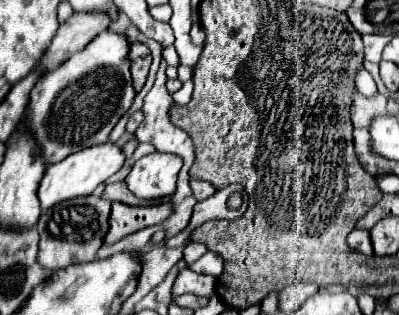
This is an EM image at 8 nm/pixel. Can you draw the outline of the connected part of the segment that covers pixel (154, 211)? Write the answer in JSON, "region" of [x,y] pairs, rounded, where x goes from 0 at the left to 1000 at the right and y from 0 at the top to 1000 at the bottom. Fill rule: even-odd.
{"region":[[[283,638],[278,651],[278,689],[273,689],[273,733],[258,759],[258,778],[283,778],[288,765],[308,759],[323,740],[338,740],[348,727],[409,708],[434,676],[434,644],[398,644],[373,657],[333,657],[298,638]]]}

